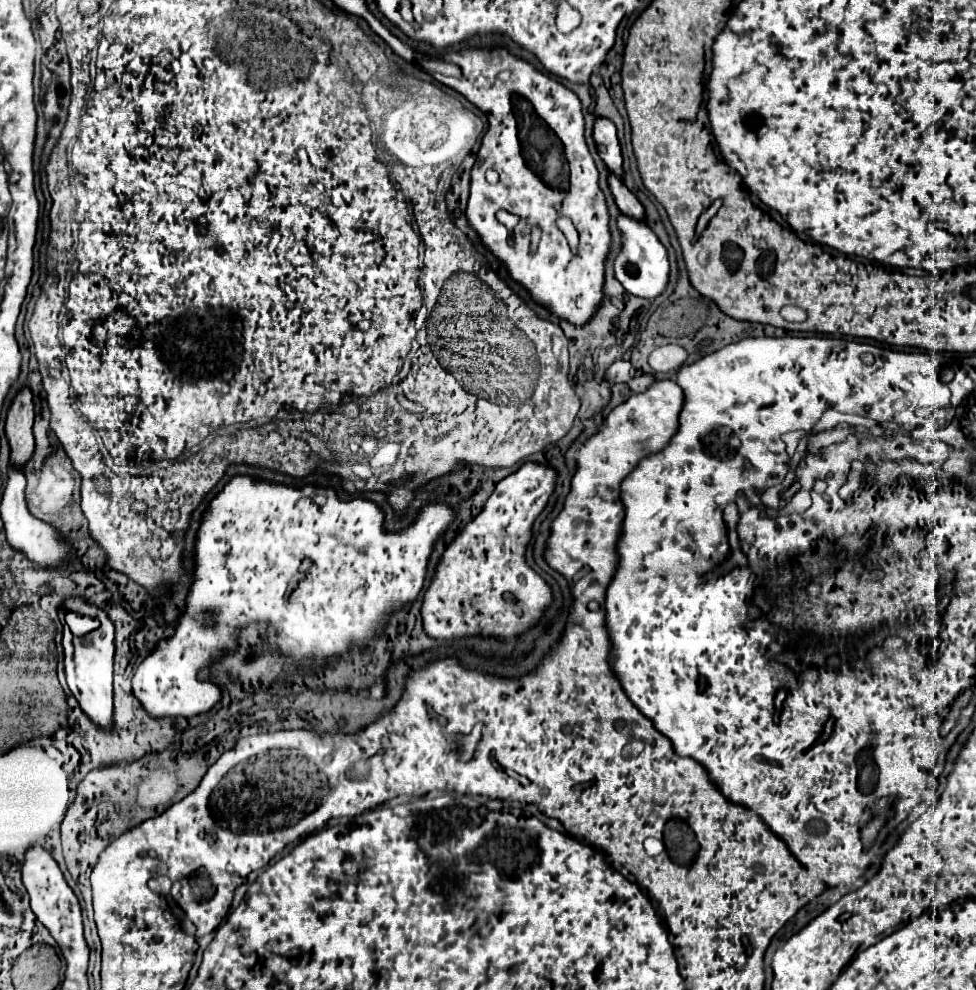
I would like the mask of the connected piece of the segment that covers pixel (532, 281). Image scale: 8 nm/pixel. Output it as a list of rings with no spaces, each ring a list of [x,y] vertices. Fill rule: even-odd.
[[[462,49],[458,51],[458,67],[462,69],[462,77],[444,77],[442,73],[434,73],[436,81],[464,95],[474,107],[478,107],[488,117],[488,131],[482,137],[480,151],[476,155],[476,163],[472,167],[472,183],[470,183],[469,199],[465,216],[468,223],[476,229],[484,245],[506,265],[508,273],[514,281],[524,285],[532,297],[546,305],[560,319],[566,319],[574,325],[584,325],[590,321],[592,313],[598,309],[604,297],[604,261],[610,249],[610,231],[608,231],[608,207],[604,195],[598,187],[598,169],[594,165],[592,155],[588,153],[584,141],[584,117],[582,105],[578,97],[558,83],[556,79],[540,73],[532,63],[518,59],[508,53],[508,49]],[[556,207],[574,223],[580,243],[574,253],[556,227]],[[506,209],[524,221],[530,229],[536,225],[542,229],[542,239],[536,249],[536,257],[516,257],[514,249],[522,239],[510,239],[510,233],[496,219],[496,211]]]

